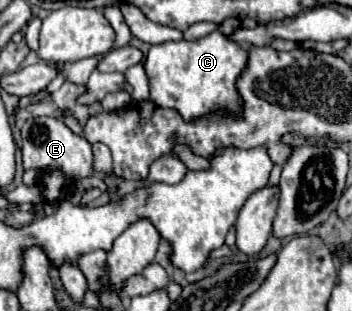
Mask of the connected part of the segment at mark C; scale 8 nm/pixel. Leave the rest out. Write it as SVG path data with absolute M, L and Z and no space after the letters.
M218 30L194 42L178 40L152 46L144 60L144 68L150 80L150 98L160 108L176 110L186 122L222 110L230 116L240 118L242 98L238 94L236 80L244 72L246 62L248 62L248 50L242 48L240 44L232 44Z

